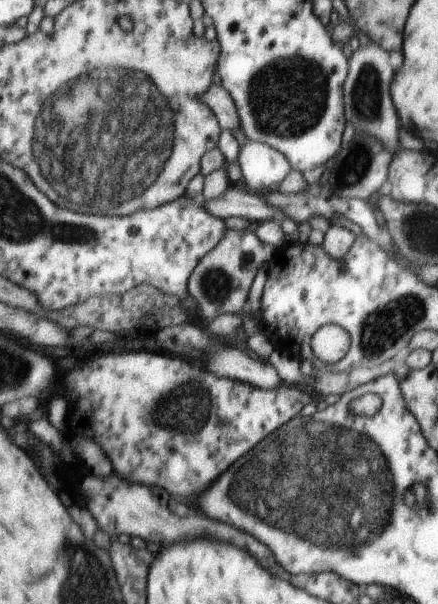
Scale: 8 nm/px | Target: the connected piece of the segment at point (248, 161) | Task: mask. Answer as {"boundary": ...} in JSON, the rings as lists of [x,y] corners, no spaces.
{"boundary":[[[248,140],[240,148],[237,160],[243,183],[251,193],[257,194],[278,191],[278,186],[292,169],[281,152],[258,141]]]}

